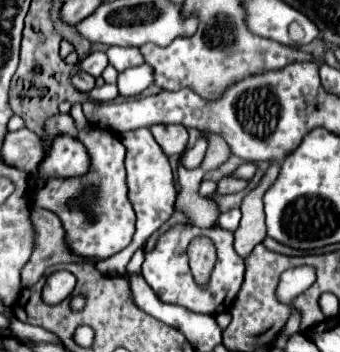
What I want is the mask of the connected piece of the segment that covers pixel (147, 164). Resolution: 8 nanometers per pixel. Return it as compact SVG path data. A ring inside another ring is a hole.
M148 128L140 130L130 130L126 134L120 134L122 144L126 146L126 186L128 186L128 198L134 206L136 212L136 232L132 242L112 258L100 260L96 264L96 270L104 276L122 276L126 274L126 266L132 258L132 254L148 240L152 232L156 232L174 212L174 202L176 202L176 188L174 188L174 178L172 178L172 168L168 164L166 154L160 150L156 140L152 138Z

